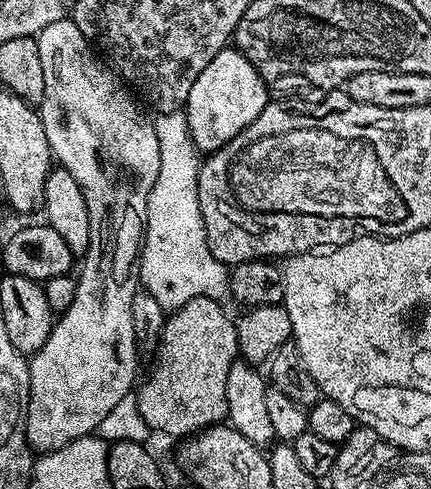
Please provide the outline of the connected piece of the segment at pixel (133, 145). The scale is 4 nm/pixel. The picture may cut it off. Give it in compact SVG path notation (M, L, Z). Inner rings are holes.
M64 17L62 20L54 20L54 24L46 24L46 28L41 30L36 43L38 48L44 51L46 59L46 69L48 71L48 83L46 84L46 96L44 101L39 103L38 113L40 119L44 122L48 143L52 145L54 158L63 169L70 172L70 176L74 176L74 180L78 180L78 184L82 188L82 192L86 196L86 206L90 212L90 244L88 250L82 255L84 267L81 268L80 274L76 278L76 295L70 304L68 310L63 311L55 319L50 336L46 340L46 344L42 344L42 348L31 355L28 363L28 371L30 372L30 396L28 397L28 415L24 421L24 431L28 437L28 444L36 452L47 452L49 450L57 450L64 445L70 444L71 441L78 440L80 437L86 437L96 432L102 424L102 420L106 419L110 410L124 396L126 396L137 381L136 378L136 354L138 355L138 347L136 345L136 333L134 332L134 320L130 316L130 308L134 304L134 296L138 292L138 263L142 253L142 243L144 241L144 228L148 216L148 194L152 190L154 180L158 180L158 168L160 167L160 149L158 148L158 136L156 135L156 123L151 117L140 111L140 106L134 99L128 95L129 87L116 79L116 74L96 55L94 47L88 43L88 38L84 35L84 30L76 22L71 22L71 17Z

